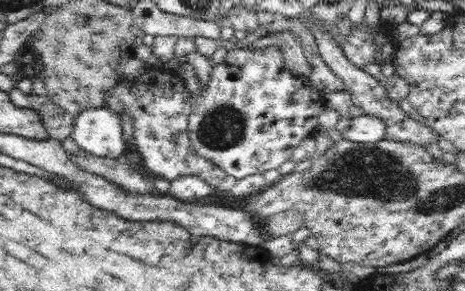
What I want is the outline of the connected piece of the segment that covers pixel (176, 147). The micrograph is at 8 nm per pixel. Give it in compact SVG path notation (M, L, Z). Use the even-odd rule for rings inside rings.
M163 65L145 68L135 79L122 78L116 86L104 93L104 107L115 115L128 113L132 117L134 143L145 167L173 181L177 177L193 174L217 189L226 173L212 161L201 157L190 144L187 134L188 117L192 112L192 97L185 82L175 70Z

